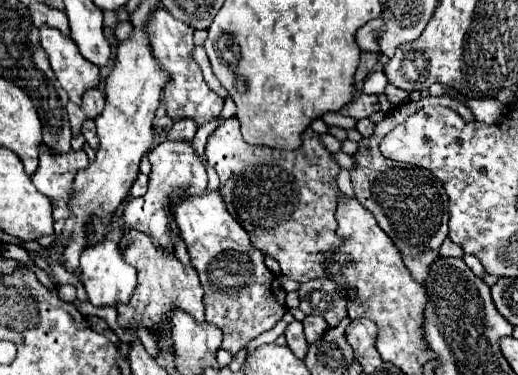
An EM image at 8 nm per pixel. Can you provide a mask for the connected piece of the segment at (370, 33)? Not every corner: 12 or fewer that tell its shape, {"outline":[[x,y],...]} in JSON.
{"outline":[[368,21],[356,31],[360,51],[378,53],[382,21]]}

